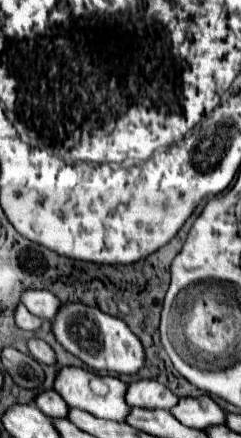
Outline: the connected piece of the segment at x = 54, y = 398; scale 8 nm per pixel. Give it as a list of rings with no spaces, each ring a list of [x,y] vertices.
[[[44,390],[34,398],[34,404],[48,416],[48,418],[64,418],[68,412],[68,404],[58,396],[54,390]]]

